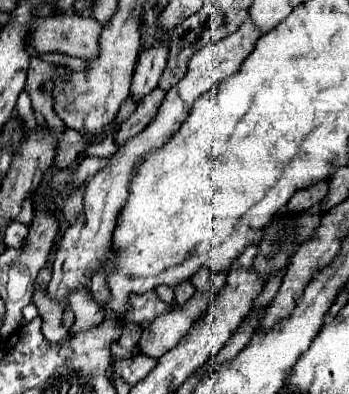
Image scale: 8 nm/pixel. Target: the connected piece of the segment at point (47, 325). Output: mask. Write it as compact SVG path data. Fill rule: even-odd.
M36 286L32 297L33 303L37 306L39 316L42 319L42 333L52 344L63 342L68 337L69 330L62 325L64 304L50 298L46 287Z

